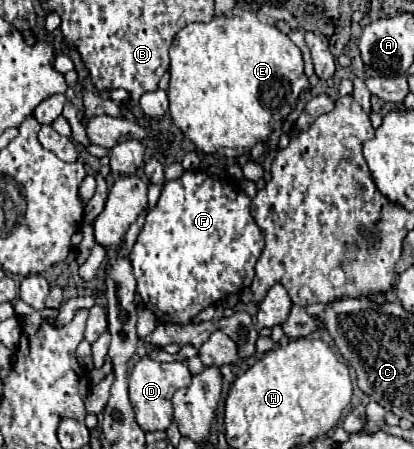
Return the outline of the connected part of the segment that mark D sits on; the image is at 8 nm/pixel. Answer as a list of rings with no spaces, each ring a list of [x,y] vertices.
[[[148,355],[142,357],[130,373],[130,403],[136,413],[136,421],[144,431],[164,431],[172,423],[172,395],[174,391],[188,387],[192,373],[186,363],[158,363]]]

